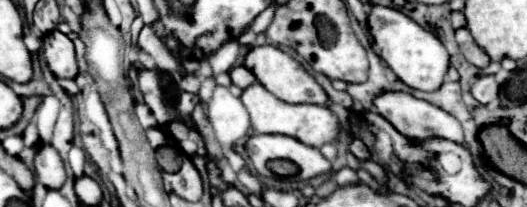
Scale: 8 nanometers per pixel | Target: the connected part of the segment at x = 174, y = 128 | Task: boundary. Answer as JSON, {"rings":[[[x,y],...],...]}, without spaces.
{"rings":[[[172,121],[170,125],[168,125],[168,129],[170,129],[170,133],[172,133],[172,137],[174,139],[190,139],[190,141],[194,141],[196,145],[198,145],[198,155],[206,155],[206,147],[204,147],[204,141],[202,141],[202,137],[200,137],[200,133],[194,129],[194,127],[188,127],[186,123],[178,123],[178,121]]]}

